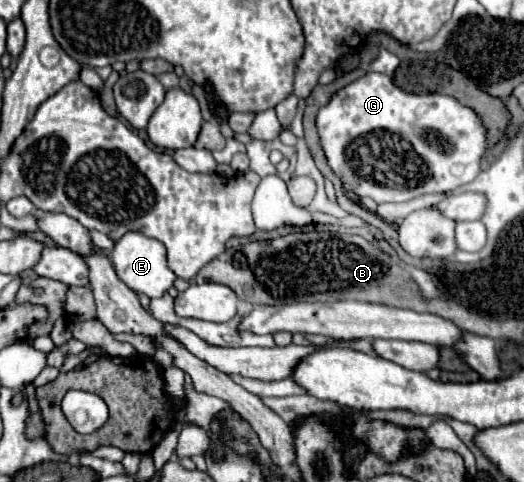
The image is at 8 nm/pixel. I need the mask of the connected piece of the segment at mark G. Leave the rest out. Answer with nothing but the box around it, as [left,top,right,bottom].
[317,72,485,204]

